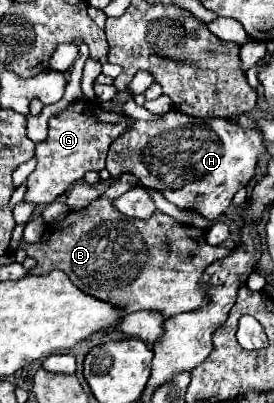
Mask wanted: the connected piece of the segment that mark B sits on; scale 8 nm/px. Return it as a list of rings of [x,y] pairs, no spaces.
[[[110,185],[102,197],[86,209],[70,211],[64,221],[46,225],[44,235],[36,243],[22,239],[20,249],[38,263],[34,275],[60,269],[86,295],[120,307],[124,315],[132,311],[158,311],[170,317],[208,305],[204,295],[206,287],[198,281],[210,263],[230,251],[208,245],[202,229],[184,227],[164,213],[154,213],[150,219],[120,215],[112,205],[118,195],[118,187],[114,189],[114,185]]]

